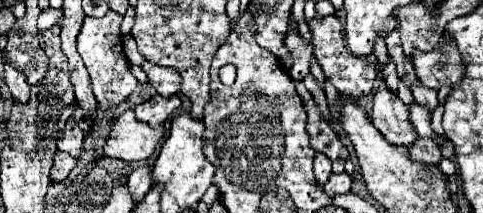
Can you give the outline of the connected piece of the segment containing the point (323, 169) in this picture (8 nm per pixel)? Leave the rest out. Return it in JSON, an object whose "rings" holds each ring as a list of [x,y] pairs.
{"rings":[[[316,153],[316,157],[314,157],[314,177],[316,177],[316,185],[322,187],[328,181],[330,173],[332,173],[332,161],[328,157],[324,157],[322,153]]]}

